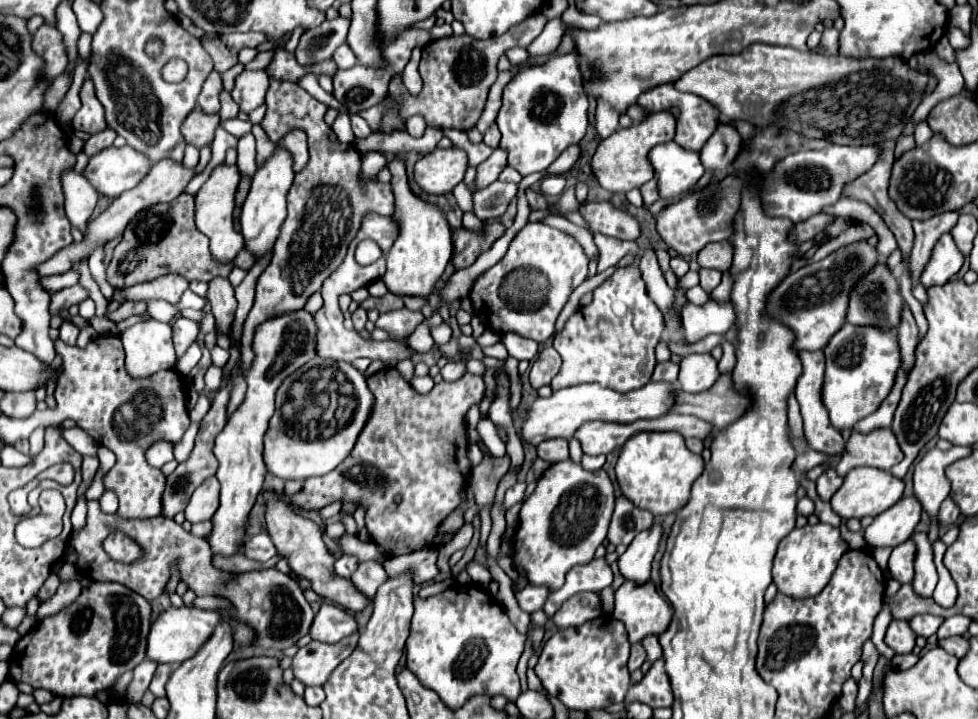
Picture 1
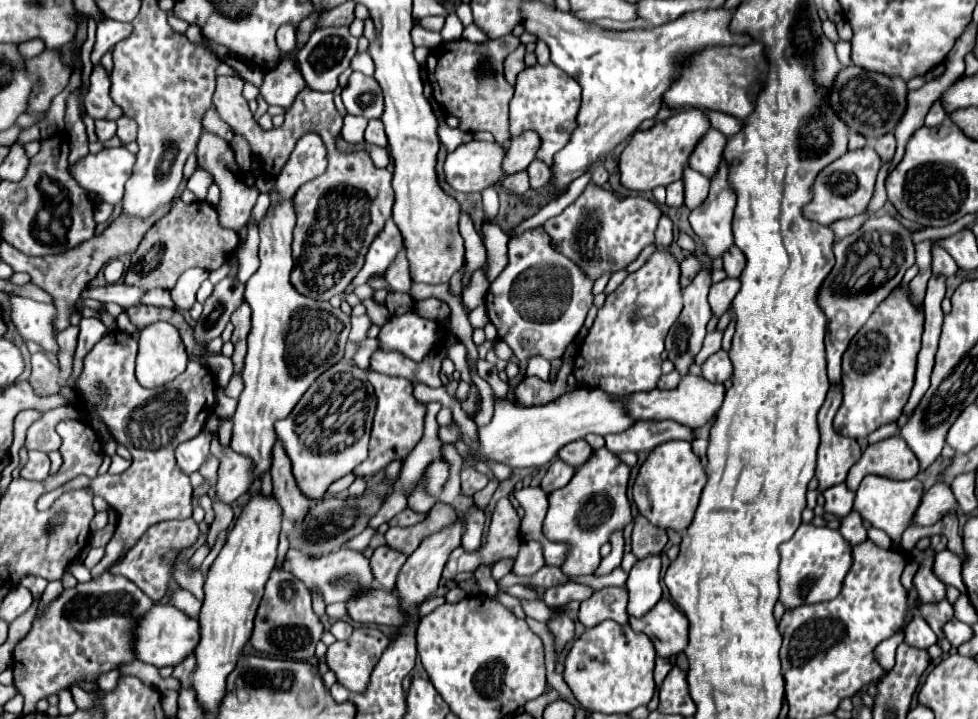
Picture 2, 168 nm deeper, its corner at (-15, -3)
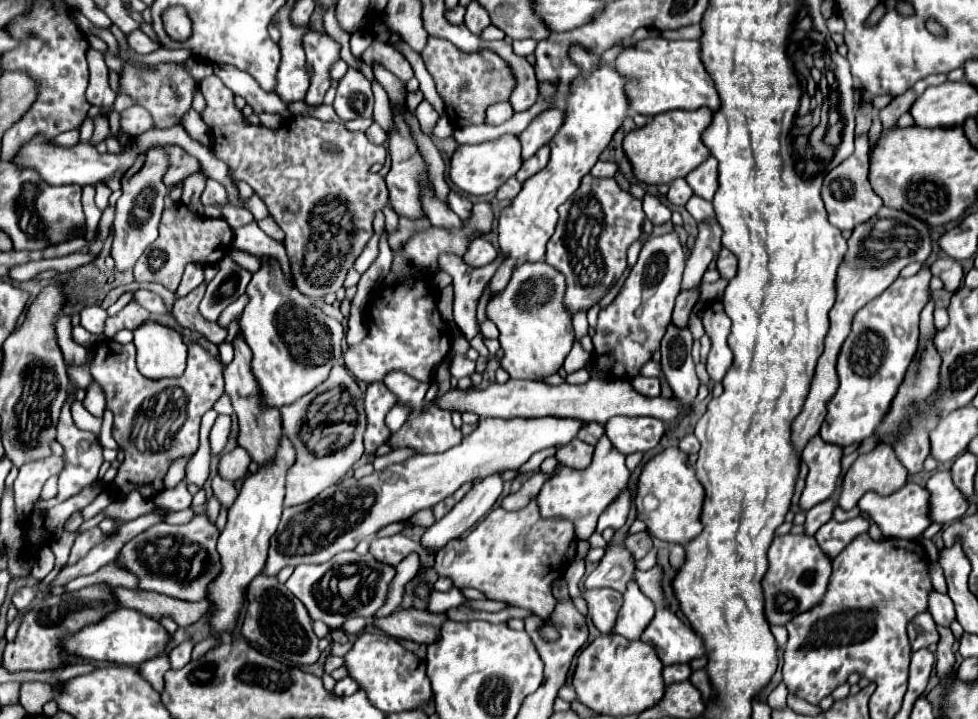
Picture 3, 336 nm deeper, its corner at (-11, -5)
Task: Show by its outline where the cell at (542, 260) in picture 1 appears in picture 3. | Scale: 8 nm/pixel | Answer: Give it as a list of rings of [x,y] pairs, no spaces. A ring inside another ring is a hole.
[[[546,261],[516,267],[508,287],[490,299],[486,315],[500,331],[498,341],[504,351],[500,365],[512,379],[538,379],[556,373],[574,345],[572,315],[564,307],[564,275],[548,267]]]

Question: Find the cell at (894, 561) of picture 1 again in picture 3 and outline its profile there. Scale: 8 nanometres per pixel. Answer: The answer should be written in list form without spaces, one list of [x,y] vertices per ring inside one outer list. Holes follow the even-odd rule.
[[[930,591],[930,595],[928,595],[928,613],[934,617],[934,621],[938,625],[944,625],[944,627],[948,627],[956,617],[952,599],[938,591]]]

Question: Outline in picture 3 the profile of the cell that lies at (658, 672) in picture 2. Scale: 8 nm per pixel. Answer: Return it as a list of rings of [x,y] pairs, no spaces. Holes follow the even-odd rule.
[[[674,663],[664,667],[664,683],[676,683],[676,681],[686,681],[690,677],[690,665],[688,663]]]

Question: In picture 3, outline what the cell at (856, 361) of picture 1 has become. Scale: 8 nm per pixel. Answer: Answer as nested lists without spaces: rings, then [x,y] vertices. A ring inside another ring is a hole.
[[[928,267],[920,269],[914,277],[900,277],[892,283],[892,287],[888,287],[888,291],[856,313],[852,331],[838,355],[836,371],[840,387],[828,403],[828,415],[820,427],[824,441],[842,447],[860,443],[876,431],[880,419],[888,413],[888,407],[896,397],[896,387],[904,381],[910,361],[918,349],[918,317],[928,301],[930,279],[932,273]]]

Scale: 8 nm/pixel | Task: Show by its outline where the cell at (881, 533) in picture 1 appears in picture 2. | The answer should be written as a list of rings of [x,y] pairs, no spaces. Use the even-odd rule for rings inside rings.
[[[938,481],[924,493],[922,503],[914,515],[914,525],[934,525],[948,513],[958,513],[958,501],[950,485]]]

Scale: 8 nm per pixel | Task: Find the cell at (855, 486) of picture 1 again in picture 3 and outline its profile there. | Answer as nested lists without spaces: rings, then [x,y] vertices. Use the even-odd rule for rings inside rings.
[[[906,483],[902,489],[898,489],[892,495],[878,495],[874,491],[868,491],[860,501],[860,511],[866,511],[872,521],[880,527],[880,531],[886,537],[896,537],[896,539],[916,539],[928,525],[928,491],[916,483]]]

